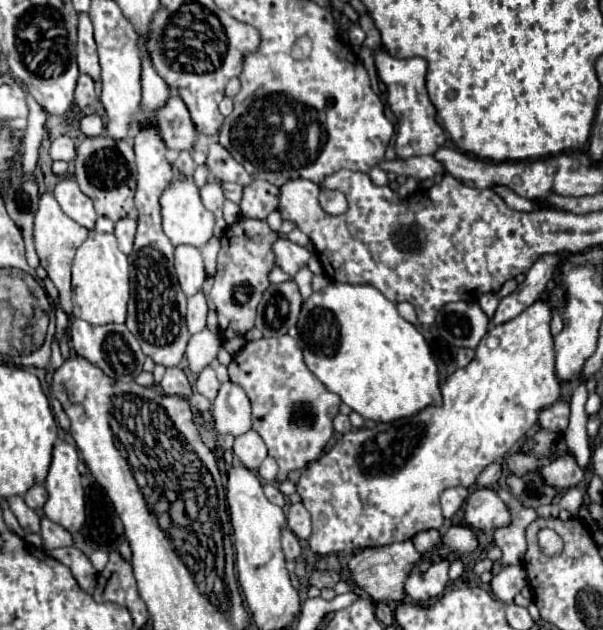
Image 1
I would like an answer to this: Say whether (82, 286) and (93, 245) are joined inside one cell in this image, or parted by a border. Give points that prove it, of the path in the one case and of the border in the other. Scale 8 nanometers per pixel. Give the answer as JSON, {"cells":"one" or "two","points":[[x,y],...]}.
{"cells":"one","points":[[95,266]]}

